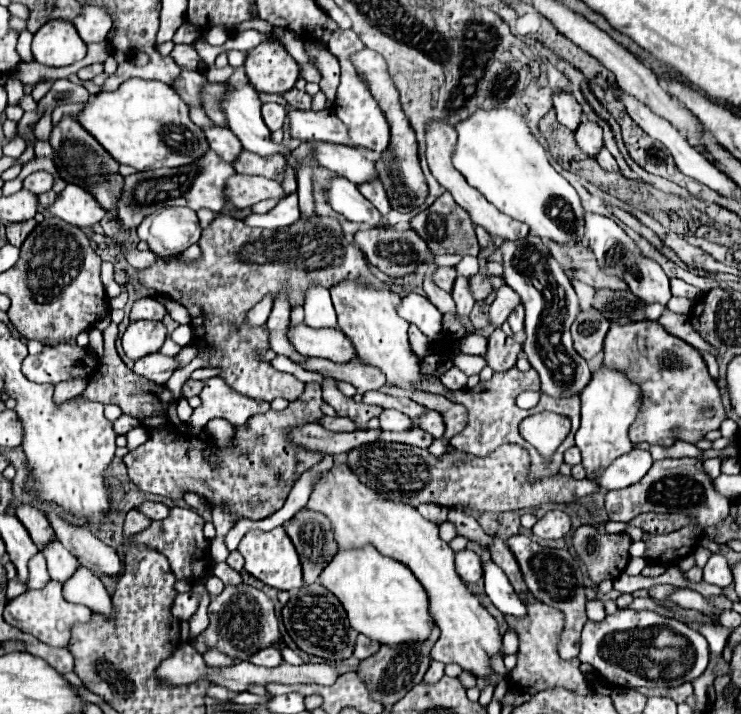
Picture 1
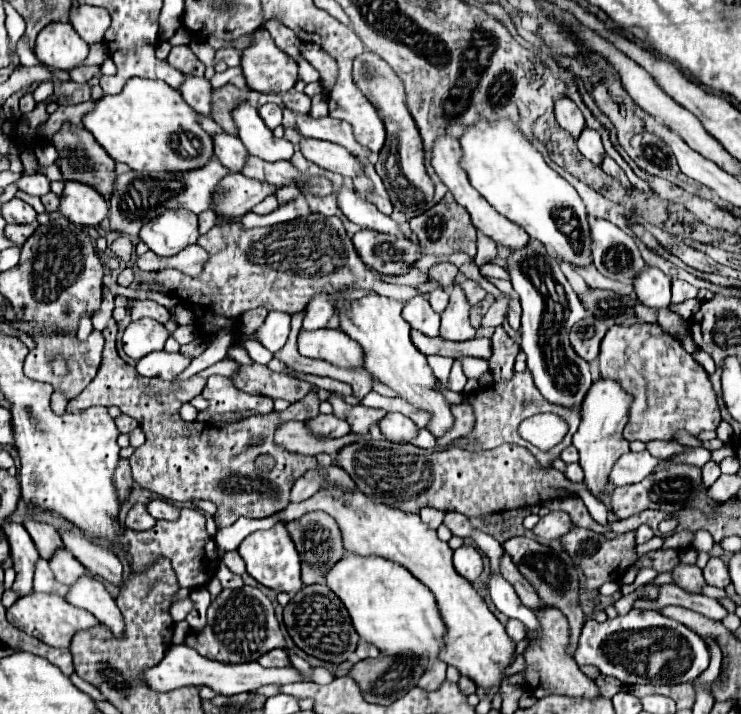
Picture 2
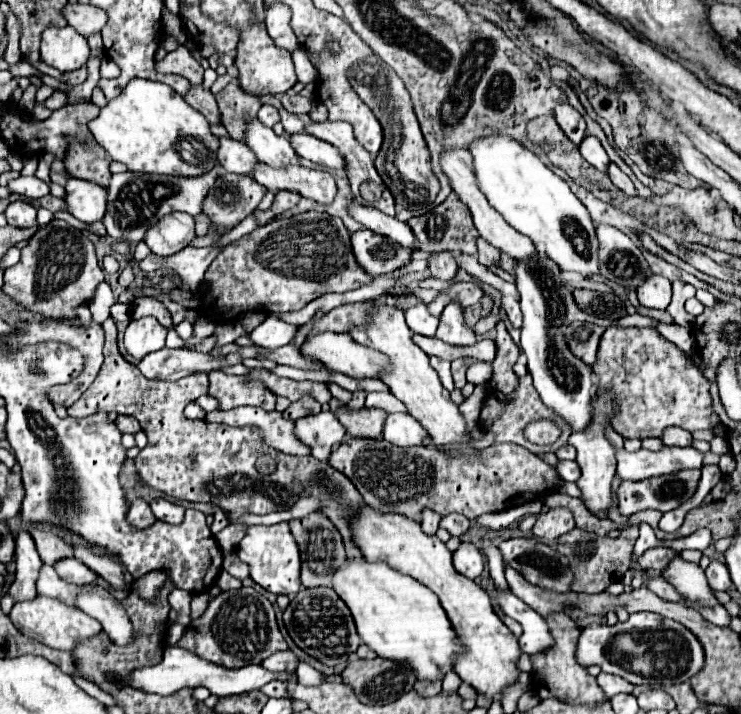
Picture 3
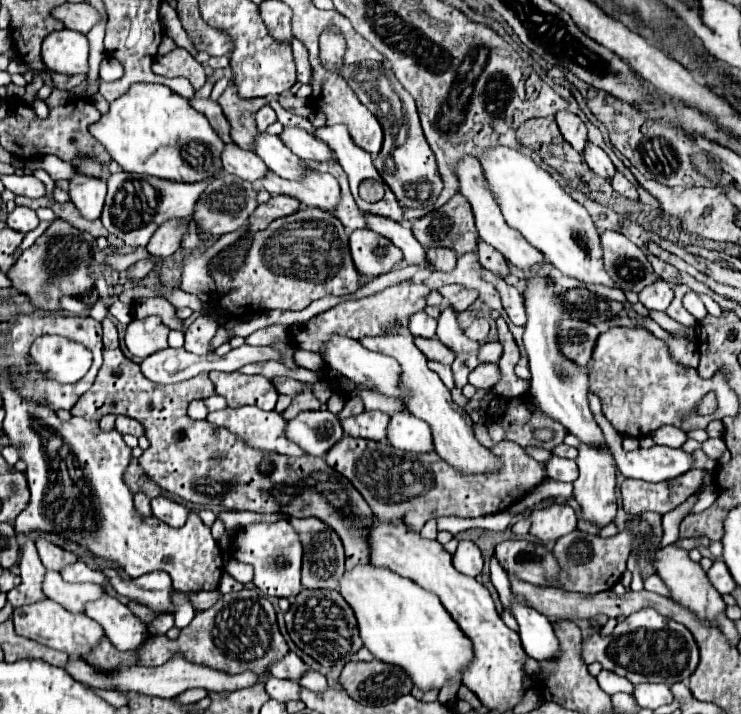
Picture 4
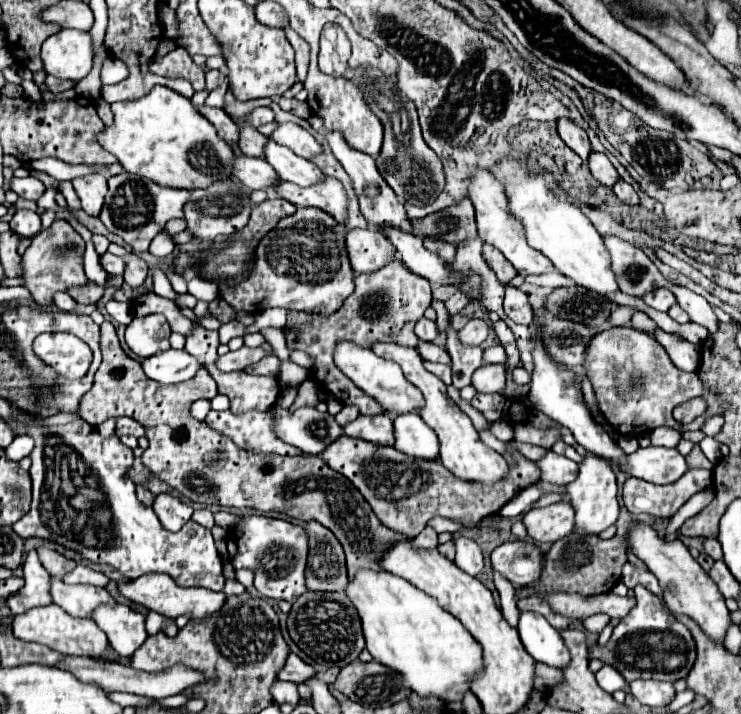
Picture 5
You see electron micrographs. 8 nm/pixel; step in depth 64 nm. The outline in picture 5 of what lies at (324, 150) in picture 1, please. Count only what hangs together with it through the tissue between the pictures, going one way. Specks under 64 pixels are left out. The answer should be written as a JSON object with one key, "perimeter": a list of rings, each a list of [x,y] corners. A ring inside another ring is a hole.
{"perimeter":[[[290,122],[288,124],[280,124],[272,132],[270,138],[276,140],[278,144],[290,148],[294,154],[298,154],[302,158],[308,158],[308,160],[322,152],[320,142],[316,142],[316,138],[310,132],[306,132],[304,128],[300,128],[298,124],[290,124]]]}

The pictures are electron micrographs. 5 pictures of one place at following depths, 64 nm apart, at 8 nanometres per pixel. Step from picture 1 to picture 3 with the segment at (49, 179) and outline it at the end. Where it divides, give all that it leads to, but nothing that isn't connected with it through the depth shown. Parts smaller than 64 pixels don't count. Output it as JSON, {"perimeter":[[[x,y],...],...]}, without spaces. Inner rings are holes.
{"perimeter":[[[18,176],[16,180],[8,182],[8,188],[12,192],[24,194],[28,198],[42,198],[42,196],[50,194],[50,186],[36,176]]]}

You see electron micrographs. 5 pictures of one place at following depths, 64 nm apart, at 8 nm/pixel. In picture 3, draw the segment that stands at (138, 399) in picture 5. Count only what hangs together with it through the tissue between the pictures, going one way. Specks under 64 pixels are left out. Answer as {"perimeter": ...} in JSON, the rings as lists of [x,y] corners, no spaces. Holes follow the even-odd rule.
{"perimeter":[[[108,318],[102,328],[106,332],[104,364],[92,386],[78,402],[68,408],[68,416],[84,418],[98,410],[116,410],[118,414],[134,416],[148,436],[148,444],[134,458],[136,472],[146,486],[152,486],[178,500],[214,502],[224,510],[228,522],[236,522],[242,514],[264,516],[270,512],[288,510],[298,500],[302,486],[312,484],[312,496],[322,500],[322,512],[338,526],[340,534],[344,536],[348,558],[362,558],[360,550],[350,540],[350,532],[344,520],[346,504],[356,508],[362,504],[362,496],[354,484],[342,476],[342,472],[314,460],[312,456],[282,456],[282,452],[266,448],[266,444],[262,444],[262,432],[256,426],[230,428],[202,420],[186,420],[186,404],[208,392],[208,374],[186,376],[174,384],[166,384],[166,380],[146,380],[136,366],[120,356],[116,346],[114,320]],[[262,456],[268,456],[274,468],[266,470],[260,466],[258,470],[258,460]]]}

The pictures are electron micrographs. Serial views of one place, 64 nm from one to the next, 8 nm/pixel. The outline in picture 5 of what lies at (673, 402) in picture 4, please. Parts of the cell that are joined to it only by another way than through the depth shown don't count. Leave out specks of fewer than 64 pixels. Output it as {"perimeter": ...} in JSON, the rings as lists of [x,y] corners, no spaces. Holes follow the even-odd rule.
{"perimeter":[[[612,328],[596,334],[588,346],[584,368],[586,376],[592,382],[604,418],[614,426],[618,434],[638,436],[658,426],[676,428],[680,432],[700,430],[708,418],[723,415],[722,412],[708,412],[712,400],[708,396],[710,390],[704,388],[698,374],[676,368],[670,362],[666,350],[648,332],[634,328]],[[698,396],[703,396],[707,402],[706,414],[698,416],[690,424],[676,422],[672,418],[672,410],[678,404],[684,404]]]}

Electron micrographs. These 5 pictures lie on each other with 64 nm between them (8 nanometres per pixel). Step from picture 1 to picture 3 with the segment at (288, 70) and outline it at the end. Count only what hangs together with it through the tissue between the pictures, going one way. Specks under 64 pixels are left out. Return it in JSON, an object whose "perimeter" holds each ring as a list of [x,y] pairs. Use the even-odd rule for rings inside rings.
{"perimeter":[[[264,24],[250,26],[240,34],[240,44],[238,44],[238,54],[236,54],[236,66],[240,70],[240,86],[256,96],[262,94],[280,94],[290,90],[296,84],[296,74],[294,74],[294,64],[290,58],[288,50],[282,50],[274,46],[274,40],[268,36]]]}

